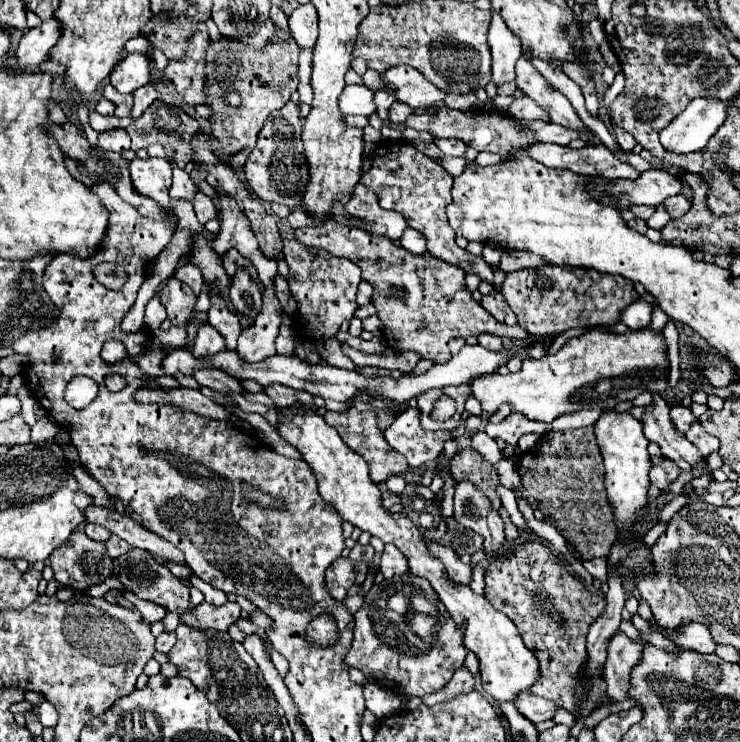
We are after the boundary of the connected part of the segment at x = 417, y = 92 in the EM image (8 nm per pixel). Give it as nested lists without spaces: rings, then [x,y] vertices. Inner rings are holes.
[[[396,65],[384,73],[384,79],[390,83],[390,91],[396,97],[396,101],[410,105],[412,109],[432,107],[440,105],[446,97],[446,93],[438,91],[430,81],[422,79],[418,71],[406,65]]]

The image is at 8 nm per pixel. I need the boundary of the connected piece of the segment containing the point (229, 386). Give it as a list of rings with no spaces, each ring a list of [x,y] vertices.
[[[200,369],[200,371],[194,371],[192,377],[194,377],[200,385],[206,385],[206,387],[216,389],[216,391],[220,391],[220,393],[230,393],[230,391],[240,393],[240,391],[242,391],[238,379],[234,379],[232,375],[222,373],[220,369]]]

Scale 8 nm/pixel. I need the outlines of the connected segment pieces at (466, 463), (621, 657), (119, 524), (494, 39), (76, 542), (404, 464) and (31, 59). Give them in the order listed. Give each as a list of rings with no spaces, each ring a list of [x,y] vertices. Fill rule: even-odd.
[[[476,449],[458,451],[450,461],[450,473],[454,479],[466,479],[474,483],[474,487],[478,487],[490,497],[494,509],[500,507],[500,497],[496,493],[496,485],[500,483],[498,473]]]
[[[618,631],[612,635],[606,651],[608,659],[604,667],[604,681],[608,685],[610,697],[614,701],[622,701],[630,689],[630,671],[634,665],[638,665],[638,659],[642,655],[642,643],[632,641],[622,631]]]
[[[88,507],[86,509],[86,519],[90,523],[100,523],[104,527],[108,527],[114,535],[118,535],[120,539],[124,539],[126,543],[130,543],[132,547],[140,547],[140,549],[146,549],[150,553],[156,553],[164,559],[170,559],[174,563],[180,563],[180,565],[186,565],[184,561],[184,555],[182,551],[178,551],[172,543],[168,543],[166,539],[154,535],[152,531],[144,529],[142,525],[138,525],[132,517],[128,515],[122,515],[118,511],[110,511],[106,507]]]
[[[492,13],[488,27],[488,45],[492,51],[492,81],[498,85],[514,81],[514,65],[522,55],[522,45],[498,13]]]
[[[74,531],[68,543],[54,549],[50,563],[54,579],[76,591],[102,583],[114,569],[112,559],[106,555],[106,545],[90,539],[84,531]]]
[[[356,401],[356,403],[352,403],[352,407],[348,409],[346,415],[328,411],[328,413],[324,415],[324,419],[326,419],[326,423],[330,423],[330,425],[338,431],[338,435],[344,439],[344,443],[346,443],[350,449],[354,449],[358,455],[364,457],[364,461],[366,461],[368,467],[370,467],[370,479],[372,479],[374,483],[382,483],[382,481],[386,481],[390,475],[400,475],[400,473],[408,471],[408,461],[406,461],[406,457],[400,455],[400,453],[396,453],[396,451],[386,443],[382,431],[378,429],[374,405],[364,403],[364,401]]]
[[[50,19],[34,29],[28,29],[16,51],[20,65],[38,67],[40,63],[48,61],[50,49],[58,43],[60,37],[62,37],[62,25],[58,19]]]

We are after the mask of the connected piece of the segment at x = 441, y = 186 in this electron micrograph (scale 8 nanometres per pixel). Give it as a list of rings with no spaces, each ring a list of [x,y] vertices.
[[[406,141],[396,143],[382,143],[372,159],[372,167],[362,173],[360,181],[366,187],[372,187],[374,193],[380,199],[382,209],[394,209],[404,215],[408,227],[420,231],[428,243],[428,251],[434,251],[434,257],[444,259],[448,263],[454,263],[466,271],[466,263],[462,259],[474,259],[474,267],[470,267],[470,273],[476,273],[484,281],[492,283],[492,269],[482,257],[470,255],[466,249],[456,247],[456,234],[448,225],[446,219],[446,205],[452,201],[450,189],[452,189],[452,175],[446,173],[442,165],[438,165],[434,159],[418,151],[416,147],[408,145]]]

